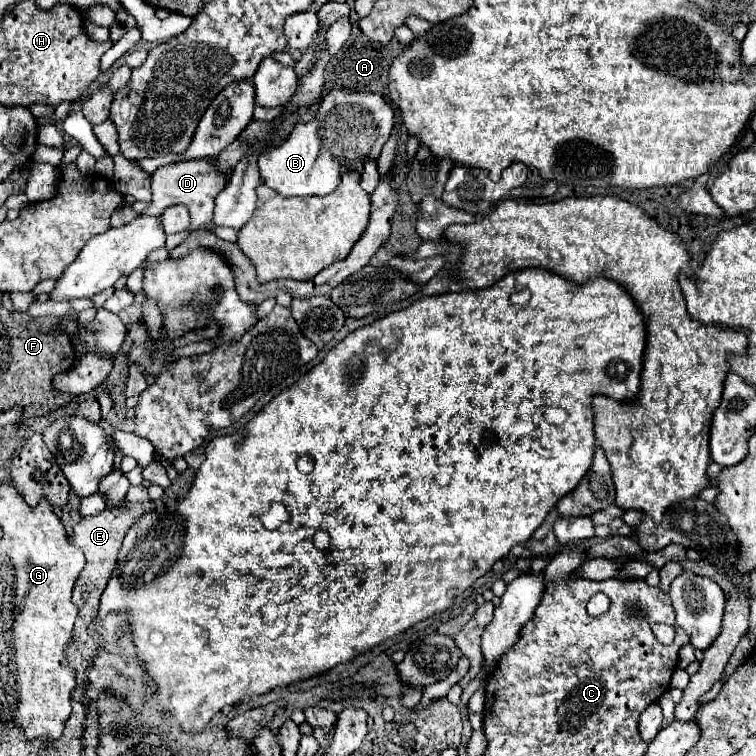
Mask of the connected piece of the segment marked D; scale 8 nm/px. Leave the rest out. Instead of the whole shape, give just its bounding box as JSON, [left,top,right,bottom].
[151,160,225,230]

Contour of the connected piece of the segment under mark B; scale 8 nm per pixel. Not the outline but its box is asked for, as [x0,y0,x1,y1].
[258,90,393,196]

